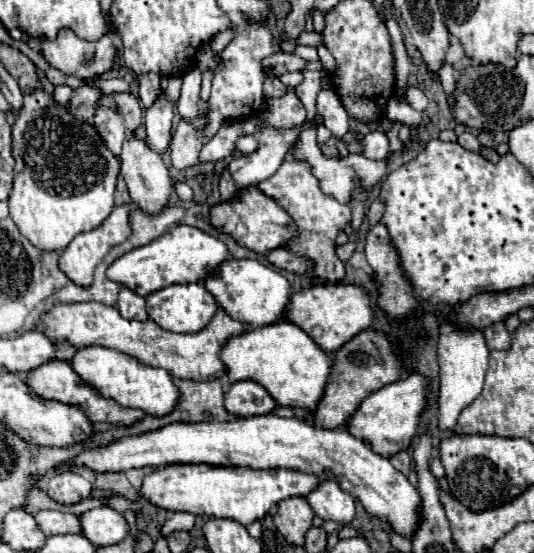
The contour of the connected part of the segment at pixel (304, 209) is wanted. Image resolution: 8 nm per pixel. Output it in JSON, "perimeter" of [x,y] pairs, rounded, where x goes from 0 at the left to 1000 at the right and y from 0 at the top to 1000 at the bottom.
{"perimeter":[[[532,289],[521,311],[509,322],[487,329],[483,340],[498,354],[509,354],[554,401],[558,423],[539,434],[532,448],[554,456],[554,463],[584,470],[584,485],[577,485],[573,499],[599,503],[603,510],[637,510],[644,503],[644,474],[629,463],[629,427],[659,401],[655,373],[603,347],[599,329],[584,315],[584,304],[573,289]]]}

